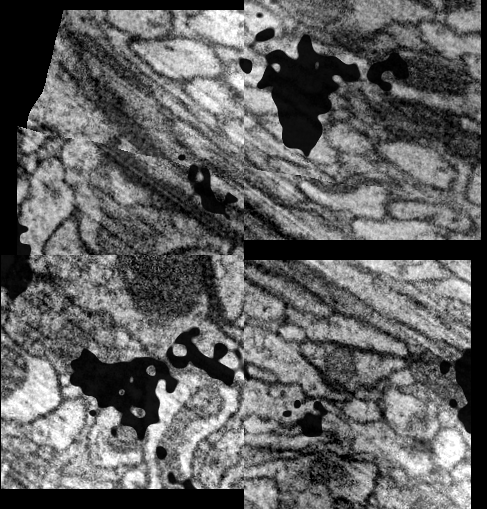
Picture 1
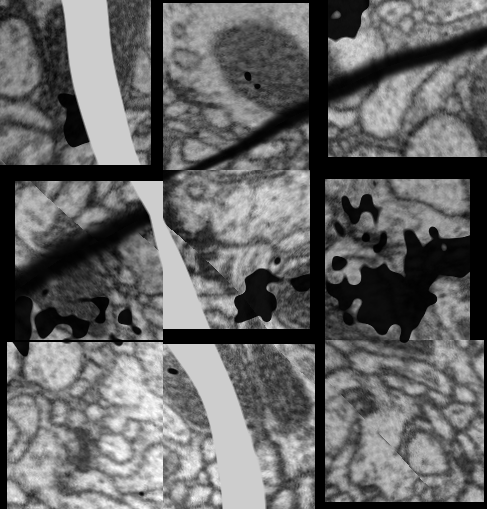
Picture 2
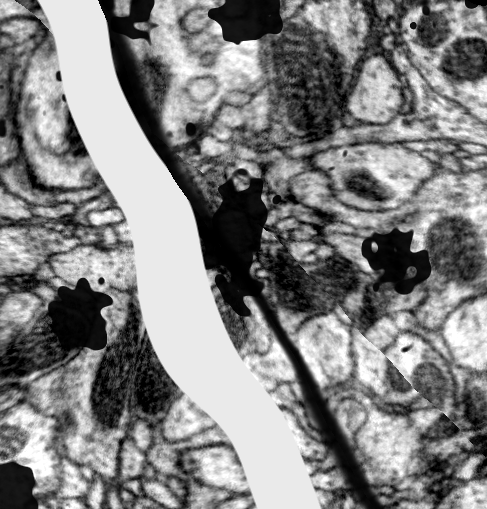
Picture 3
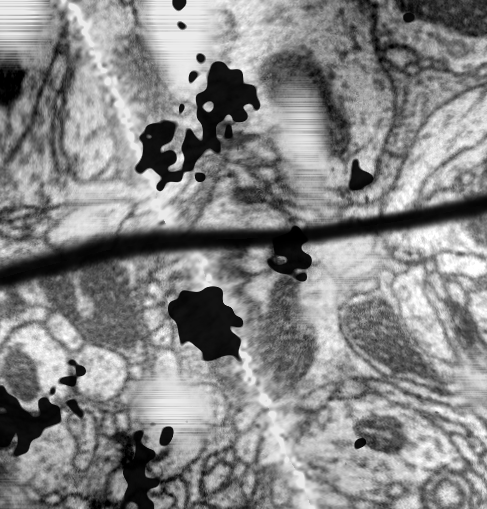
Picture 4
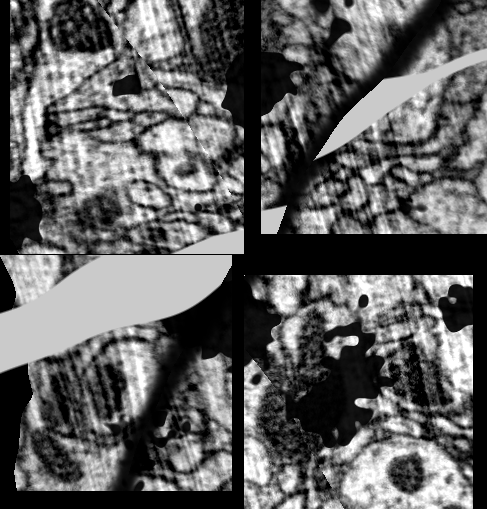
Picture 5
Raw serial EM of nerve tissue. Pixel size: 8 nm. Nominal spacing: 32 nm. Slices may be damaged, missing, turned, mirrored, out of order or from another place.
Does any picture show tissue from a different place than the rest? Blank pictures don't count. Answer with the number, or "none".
1

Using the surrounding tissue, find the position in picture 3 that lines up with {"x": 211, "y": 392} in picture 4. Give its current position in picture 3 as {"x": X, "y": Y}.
{"x": 181, "y": 403}

